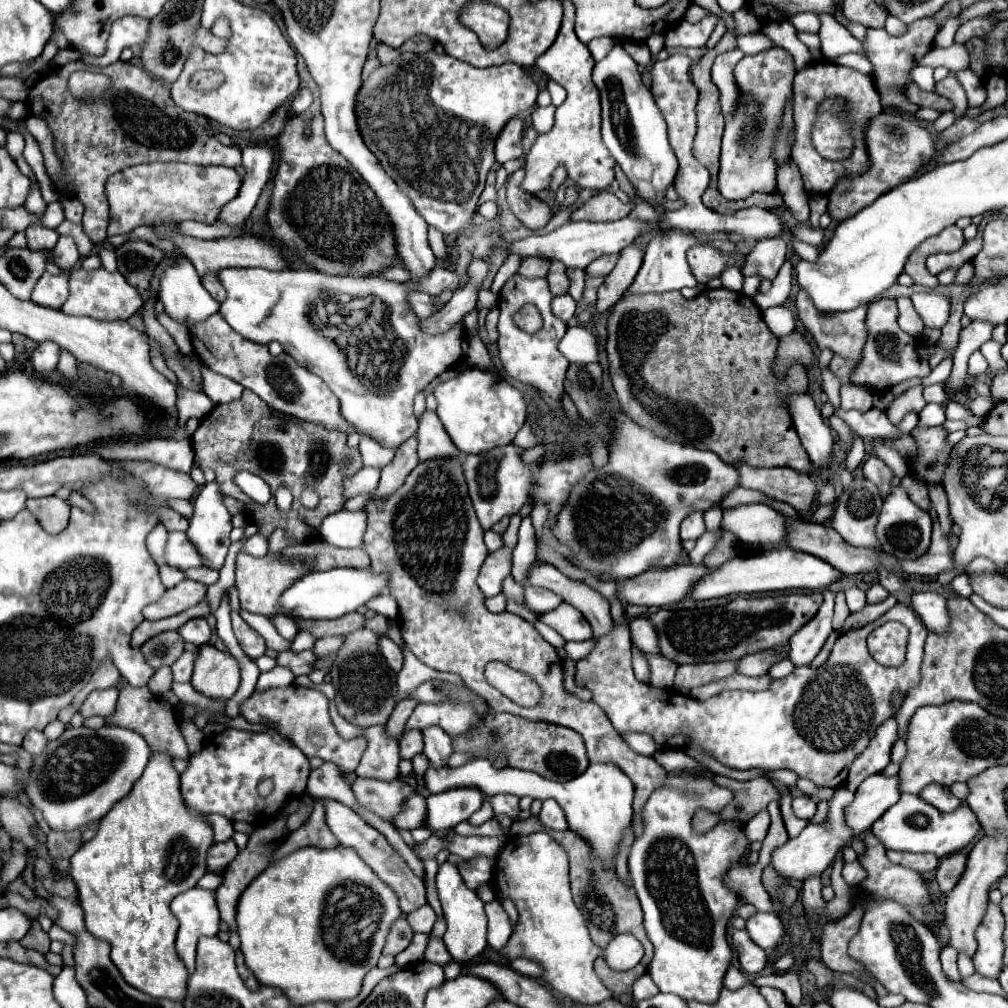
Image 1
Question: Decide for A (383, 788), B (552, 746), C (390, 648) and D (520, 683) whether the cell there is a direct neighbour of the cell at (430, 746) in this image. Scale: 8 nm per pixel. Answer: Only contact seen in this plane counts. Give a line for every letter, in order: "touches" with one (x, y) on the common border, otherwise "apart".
A: apart
B: touches (452, 745)
C: apart
D: apart

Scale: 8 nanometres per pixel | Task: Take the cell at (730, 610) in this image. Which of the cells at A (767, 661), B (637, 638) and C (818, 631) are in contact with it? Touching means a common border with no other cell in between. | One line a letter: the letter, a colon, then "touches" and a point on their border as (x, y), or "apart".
A: touches (760, 652)
B: touches (655, 632)
C: touches (804, 624)

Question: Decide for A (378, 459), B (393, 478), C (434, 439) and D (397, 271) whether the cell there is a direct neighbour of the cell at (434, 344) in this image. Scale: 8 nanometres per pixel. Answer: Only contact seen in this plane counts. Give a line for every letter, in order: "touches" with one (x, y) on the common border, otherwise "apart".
A: touches (378, 442)
B: touches (405, 441)
C: touches (417, 426)
D: touches (393, 280)

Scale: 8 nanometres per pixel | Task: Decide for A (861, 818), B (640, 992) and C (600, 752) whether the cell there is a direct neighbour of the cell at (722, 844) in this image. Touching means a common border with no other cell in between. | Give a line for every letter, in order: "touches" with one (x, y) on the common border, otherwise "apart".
A: apart
B: touches (653, 981)
C: touches (645, 802)

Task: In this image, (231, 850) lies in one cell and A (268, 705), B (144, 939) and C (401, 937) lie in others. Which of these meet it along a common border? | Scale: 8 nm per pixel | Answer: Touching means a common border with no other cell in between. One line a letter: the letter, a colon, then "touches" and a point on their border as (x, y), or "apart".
A: apart
B: touches (206, 858)
C: apart

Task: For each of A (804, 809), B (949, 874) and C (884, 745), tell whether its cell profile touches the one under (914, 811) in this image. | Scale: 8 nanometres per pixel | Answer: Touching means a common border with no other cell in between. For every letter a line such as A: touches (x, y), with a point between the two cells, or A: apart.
A: apart
B: touches (953, 854)
C: apart

